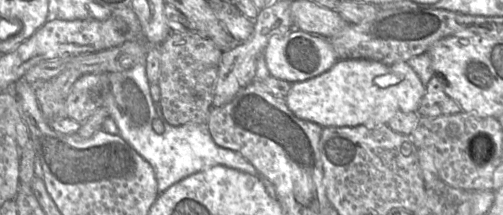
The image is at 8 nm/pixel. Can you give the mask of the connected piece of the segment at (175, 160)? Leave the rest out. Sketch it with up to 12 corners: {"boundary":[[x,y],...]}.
{"boundary":[[145,63],[108,73],[101,107],[153,167],[159,194],[217,165],[259,179],[207,124],[157,112]]}

